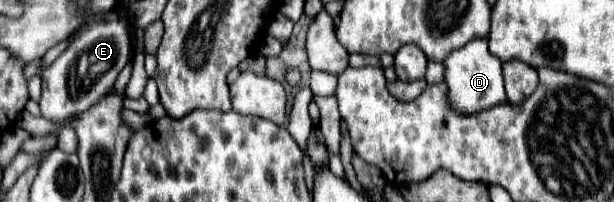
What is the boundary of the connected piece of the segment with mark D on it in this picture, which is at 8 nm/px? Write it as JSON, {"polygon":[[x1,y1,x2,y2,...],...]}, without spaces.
{"polygon":[[476,37,474,41,468,41,462,49,450,53,450,57,446,57,444,65,446,65,444,81,448,85,448,99,456,111,468,115,468,113,476,113,482,109,490,109,490,107,506,101,504,79,502,79,502,61,498,61,488,51,486,37]]}

